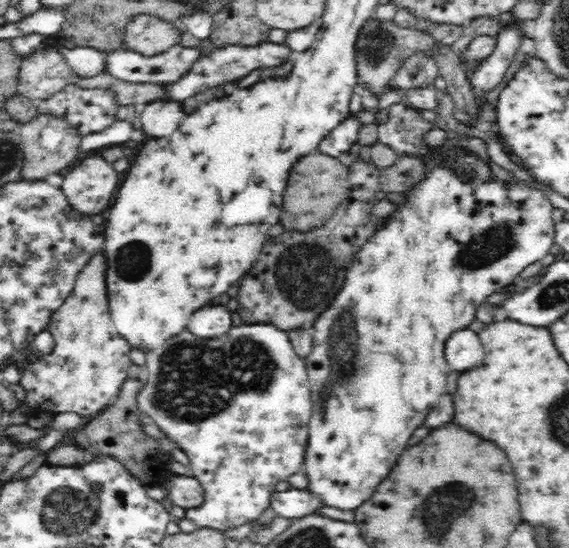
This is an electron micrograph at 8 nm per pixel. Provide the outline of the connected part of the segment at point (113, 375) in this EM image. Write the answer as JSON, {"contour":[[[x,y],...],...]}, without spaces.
{"contour":[[[101,251],[88,261],[88,265],[76,277],[76,285],[70,297],[57,311],[50,313],[45,329],[50,331],[55,340],[54,349],[50,354],[39,354],[36,349],[32,349],[30,342],[22,348],[28,357],[34,353],[38,354],[32,363],[20,370],[20,381],[18,381],[24,389],[24,399],[20,402],[26,403],[30,415],[35,417],[40,413],[76,413],[89,420],[94,413],[101,413],[115,403],[121,393],[122,384],[127,379],[126,370],[132,363],[128,355],[133,347],[114,329],[105,289],[104,254]]]}

